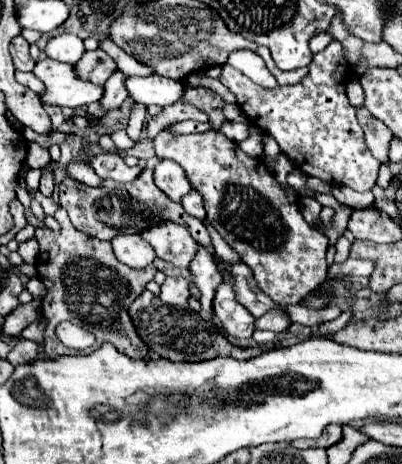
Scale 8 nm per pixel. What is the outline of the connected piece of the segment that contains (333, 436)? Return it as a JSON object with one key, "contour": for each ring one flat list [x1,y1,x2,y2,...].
{"contour":[[327,426,327,430,323,430,323,434,315,440,295,440,293,446,295,448,329,448,333,444,337,444,343,438,343,432,339,426]]}

